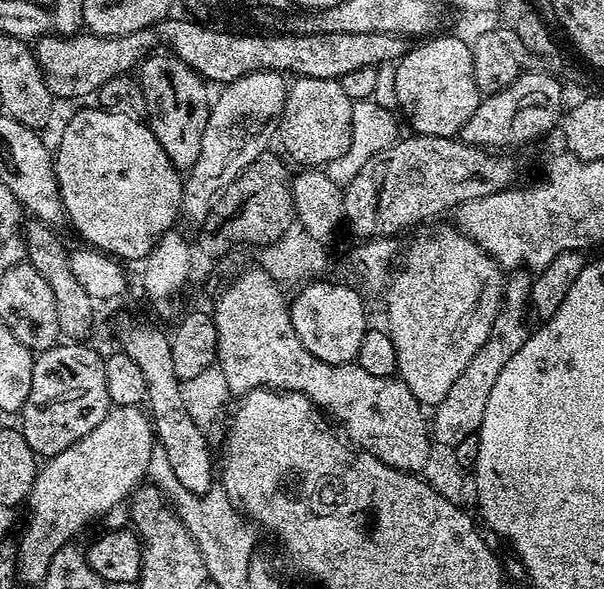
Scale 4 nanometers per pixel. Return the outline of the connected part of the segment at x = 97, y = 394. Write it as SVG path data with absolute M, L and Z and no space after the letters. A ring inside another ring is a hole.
M60 342L34 357L29 398L21 413L21 431L36 457L61 454L73 442L85 438L107 417L113 405L105 390L104 357L83 342Z

